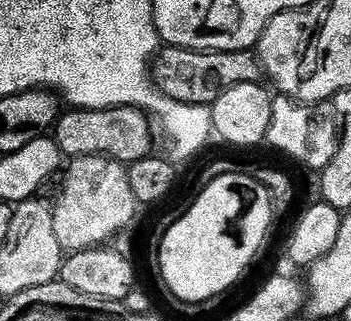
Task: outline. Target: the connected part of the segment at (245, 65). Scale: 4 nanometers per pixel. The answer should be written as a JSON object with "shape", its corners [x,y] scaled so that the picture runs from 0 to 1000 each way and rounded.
{"shape":[[[459,140],[430,196],[427,227],[444,271],[501,318],[556,330],[593,330],[644,274],[667,262],[741,255],[746,221],[741,184],[715,153],[704,156],[533,156],[516,143]]]}

